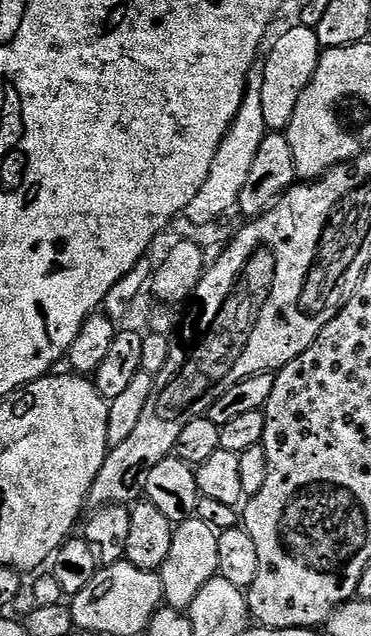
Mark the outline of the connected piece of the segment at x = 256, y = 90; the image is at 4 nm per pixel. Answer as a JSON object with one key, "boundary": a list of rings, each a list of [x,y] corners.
{"boundary":[[[257,60],[250,68],[247,79],[246,94],[243,96],[241,110],[230,126],[225,138],[218,147],[217,155],[210,166],[209,176],[205,185],[197,192],[193,201],[186,207],[184,217],[198,227],[204,228],[221,217],[225,212],[238,205],[239,194],[244,189],[246,179],[249,178],[250,167],[257,158],[258,147],[268,134],[265,126],[265,114],[262,113],[262,83],[264,82],[264,64]]]}

